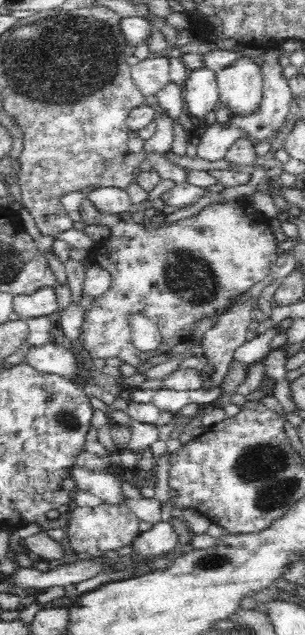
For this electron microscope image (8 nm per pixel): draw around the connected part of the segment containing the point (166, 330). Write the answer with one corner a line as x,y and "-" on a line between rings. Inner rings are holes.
88,197
82,200
78,210
84,224
110,228
110,236
97,241
86,257
106,270
111,281
108,290
92,302
82,322
80,339
93,359
120,358
122,362
138,367
154,354
170,352
178,343
191,339
196,324
202,318
222,316
234,304
234,300
256,283
264,281
277,260
276,238
268,227
270,218
251,204
244,207
236,201
212,203
177,222
163,220
156,230
148,230
142,223
138,224
129,212
113,215
102,213
-
136,313
152,320
162,335
162,344
152,353
140,352
132,344
130,316

